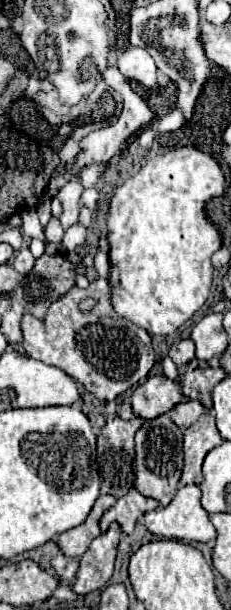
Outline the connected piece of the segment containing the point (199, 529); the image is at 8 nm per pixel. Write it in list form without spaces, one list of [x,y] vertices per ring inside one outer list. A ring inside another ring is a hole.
[[[183,486],[169,506],[145,514],[147,530],[157,538],[175,538],[181,542],[209,542],[215,538],[215,526],[201,506],[199,486]]]

